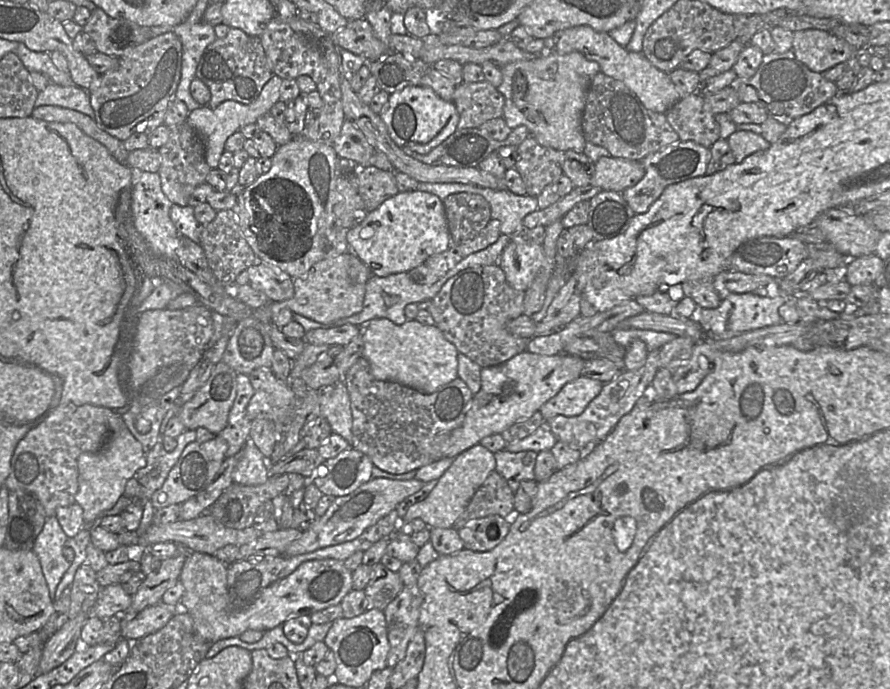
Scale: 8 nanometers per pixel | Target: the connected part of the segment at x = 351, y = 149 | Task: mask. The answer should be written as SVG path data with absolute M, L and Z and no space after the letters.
M348 119L344 120L333 147L339 158L353 160L360 168L370 165L370 158L376 150L364 133Z

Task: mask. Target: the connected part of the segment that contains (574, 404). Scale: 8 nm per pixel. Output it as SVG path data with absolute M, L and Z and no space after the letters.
M580 376L565 384L561 390L542 407L540 412L544 421L561 416L578 416L589 403L599 395L604 383L599 380Z

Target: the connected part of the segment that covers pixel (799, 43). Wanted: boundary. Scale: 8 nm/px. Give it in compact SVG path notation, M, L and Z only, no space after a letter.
M816 29L794 32L792 51L811 71L821 74L855 55L845 40Z

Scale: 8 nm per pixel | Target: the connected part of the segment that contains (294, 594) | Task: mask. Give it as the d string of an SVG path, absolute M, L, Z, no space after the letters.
M193 552L187 556L180 574L180 581L184 586L180 603L191 615L195 633L213 644L230 637L240 638L246 630L267 631L290 618L310 616L317 611L339 604L352 590L352 571L343 561L310 560L302 563L287 577L264 588L250 606L235 609L231 604L227 586L228 565L214 555Z

